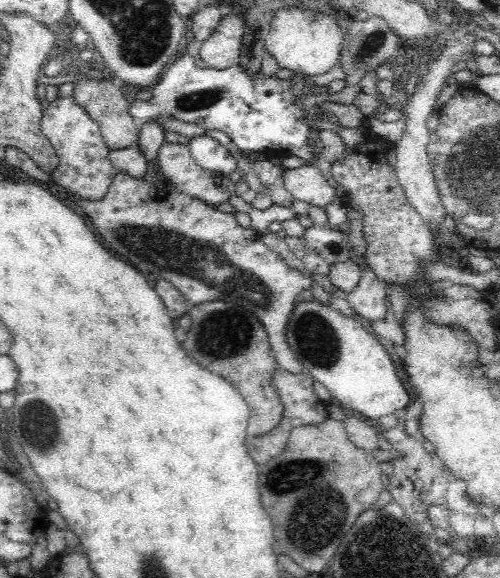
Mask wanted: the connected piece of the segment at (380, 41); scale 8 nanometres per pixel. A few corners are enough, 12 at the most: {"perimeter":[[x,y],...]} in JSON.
{"perimeter":[[380,16],[351,21],[340,54],[343,90],[330,102],[354,104],[359,80],[402,47]]}

